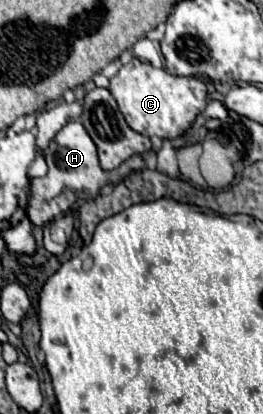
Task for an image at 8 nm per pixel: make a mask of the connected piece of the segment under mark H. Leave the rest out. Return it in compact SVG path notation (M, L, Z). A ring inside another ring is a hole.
M70 122L66 124L50 142L50 146L44 152L46 162L48 162L48 174L44 178L36 178L32 180L32 198L30 204L26 208L28 218L32 220L34 226L42 228L44 224L48 224L58 212L60 212L60 204L58 204L58 196L62 196L66 190L74 192L74 194L84 194L86 198L96 198L100 194L100 190L110 182L110 184L118 184L122 182L130 172L142 170L146 164L142 160L142 156L134 156L132 158L132 168L128 162L124 162L124 166L104 172L98 164L98 156L96 156L96 146L90 140L88 132L82 128L80 122Z

